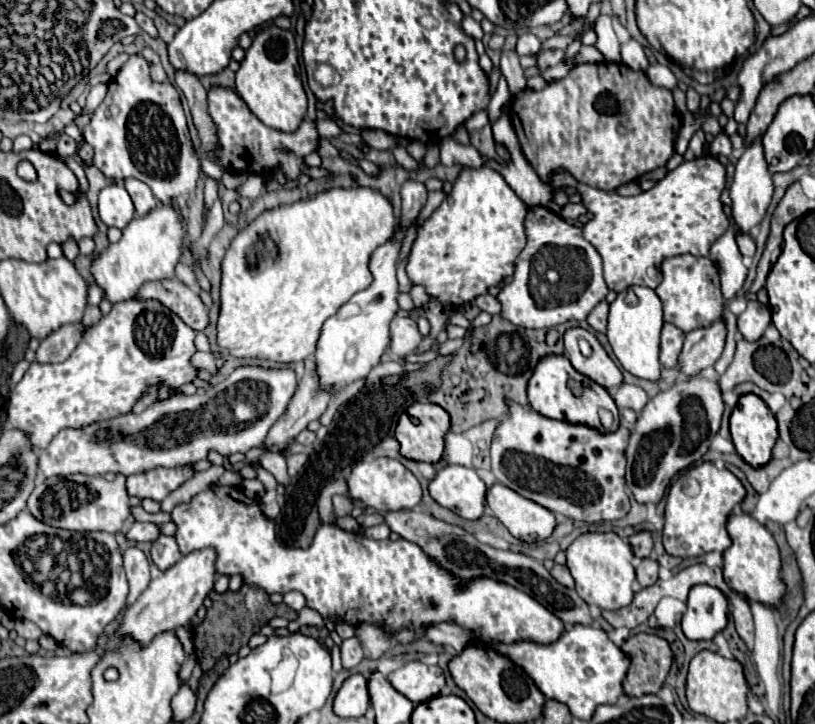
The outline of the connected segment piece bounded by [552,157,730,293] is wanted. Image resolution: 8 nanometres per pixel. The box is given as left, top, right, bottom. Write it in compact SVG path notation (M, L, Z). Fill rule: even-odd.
M716 157L684 161L674 171L668 171L652 189L636 197L620 197L614 191L594 189L564 173L564 169L552 173L552 185L574 185L582 197L582 205L592 213L592 219L584 225L584 239L600 253L606 285L616 293L634 285L656 289L660 285L658 267L664 257L680 253L706 257L712 243L730 227L730 219L722 211L720 201L720 193L726 187L726 167ZM648 267L656 267L652 279L646 275Z

